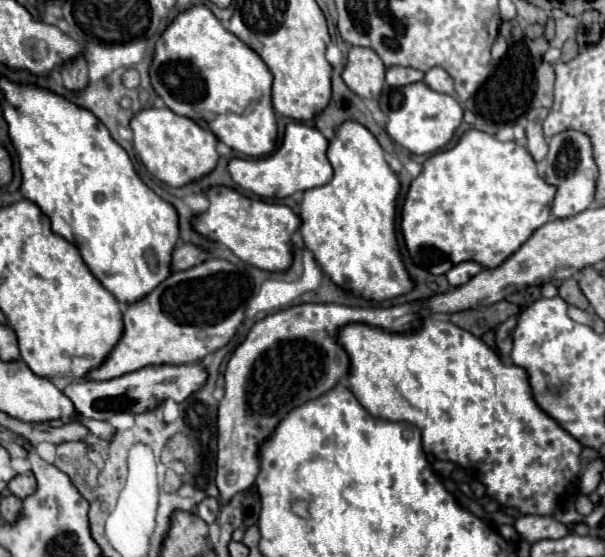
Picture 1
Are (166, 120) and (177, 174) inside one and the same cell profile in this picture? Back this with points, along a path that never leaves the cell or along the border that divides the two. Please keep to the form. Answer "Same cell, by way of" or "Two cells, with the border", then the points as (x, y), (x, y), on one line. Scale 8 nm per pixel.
Same cell, by way of (155, 118), (162, 171)

